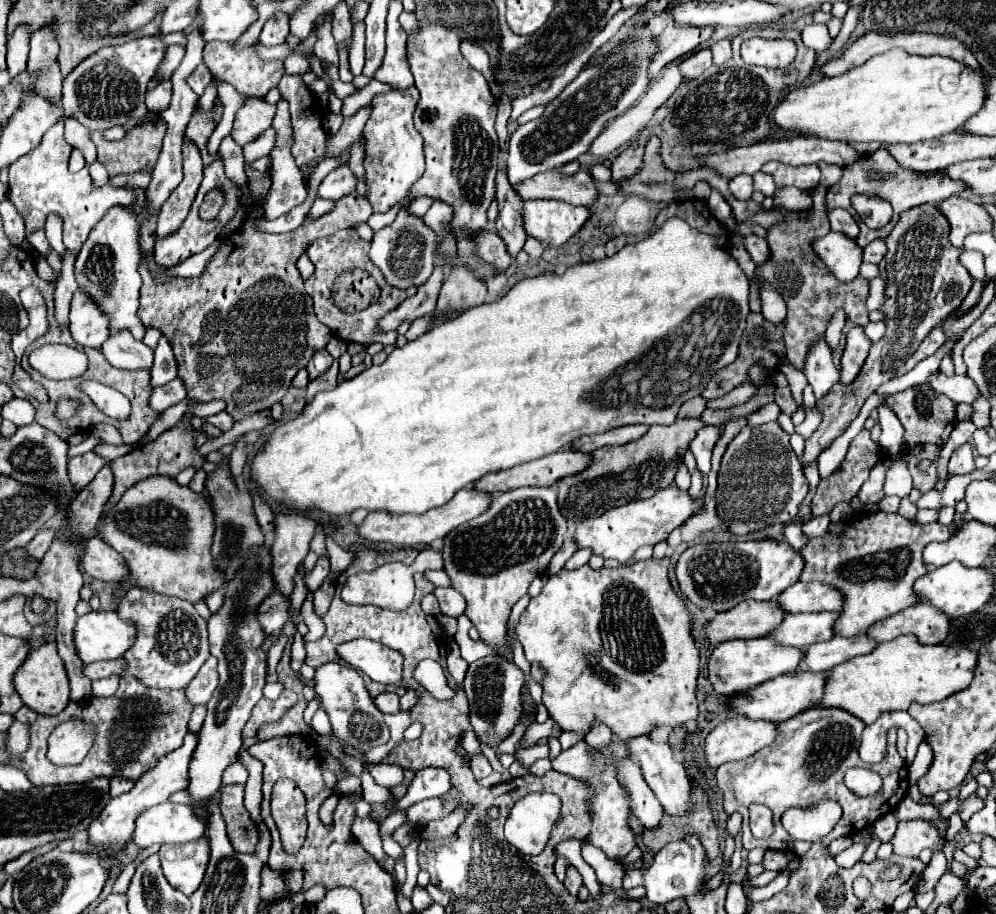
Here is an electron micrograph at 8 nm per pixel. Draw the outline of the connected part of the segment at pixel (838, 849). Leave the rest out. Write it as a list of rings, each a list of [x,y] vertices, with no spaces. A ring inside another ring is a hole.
[[[849,836],[837,838],[837,840],[833,840],[833,842],[827,846],[827,852],[829,852],[831,856],[837,856],[837,854],[841,854],[845,848],[849,848],[851,844],[853,844],[853,838],[849,838]]]

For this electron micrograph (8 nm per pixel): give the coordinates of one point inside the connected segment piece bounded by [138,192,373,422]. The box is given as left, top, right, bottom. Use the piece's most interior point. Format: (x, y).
(272, 332)

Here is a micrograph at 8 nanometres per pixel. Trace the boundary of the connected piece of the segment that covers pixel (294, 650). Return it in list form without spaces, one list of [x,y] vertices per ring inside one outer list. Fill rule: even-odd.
[[[296,632],[293,636],[293,644],[291,647],[291,667],[298,675],[298,677],[301,679],[303,685],[309,685],[312,688],[314,688],[313,682],[305,681],[300,675],[300,668],[304,663],[305,655],[306,655],[306,651],[302,640],[302,635]]]

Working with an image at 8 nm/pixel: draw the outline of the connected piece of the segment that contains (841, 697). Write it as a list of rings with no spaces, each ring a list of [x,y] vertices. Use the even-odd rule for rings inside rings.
[[[899,636],[891,642],[881,642],[871,654],[857,656],[833,668],[827,676],[825,696],[821,706],[843,708],[865,724],[873,724],[883,712],[907,710],[911,702],[929,704],[965,690],[977,666],[977,652],[961,644],[921,644],[915,636]]]

